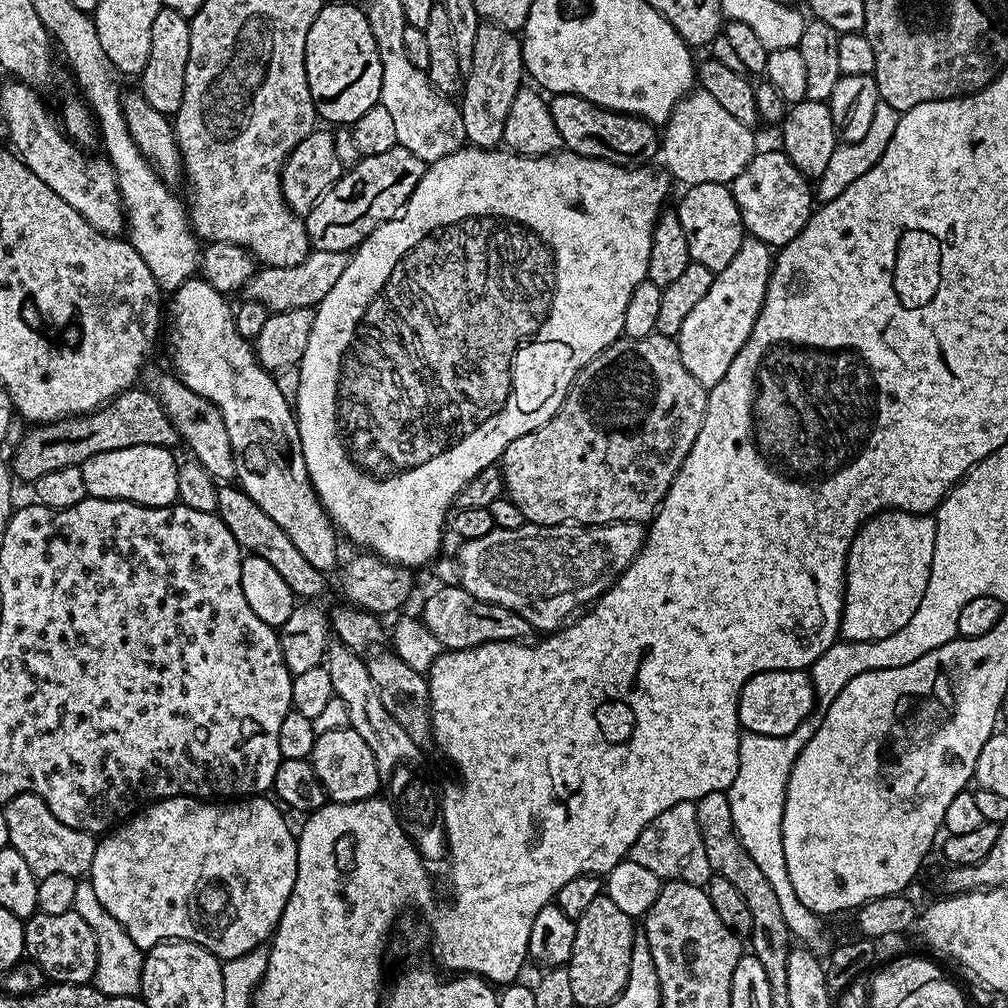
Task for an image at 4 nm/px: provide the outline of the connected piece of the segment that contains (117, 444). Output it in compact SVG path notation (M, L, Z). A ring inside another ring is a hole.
M133 386L94 412L86 412L82 416L64 416L51 424L29 427L13 451L10 471L17 481L35 482L42 478L42 474L50 474L50 470L82 465L94 458L94 454L143 444L172 450L178 444L178 435L155 395L151 391L143 392L140 386Z

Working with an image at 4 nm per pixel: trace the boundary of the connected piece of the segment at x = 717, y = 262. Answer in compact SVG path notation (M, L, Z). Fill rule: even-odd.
M694 184L680 200L675 209L682 222L682 230L686 230L686 242L690 246L690 254L695 263L706 266L713 274L730 266L730 258L738 254L742 242L746 239L744 223L740 217L738 206L732 197L732 189L727 184Z

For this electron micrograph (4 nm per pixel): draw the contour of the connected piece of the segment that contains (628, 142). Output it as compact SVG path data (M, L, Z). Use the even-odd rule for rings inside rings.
M555 93L548 100L550 118L558 126L564 148L580 156L593 156L599 160L609 160L615 164L648 166L661 155L662 136L657 125L643 120L641 116L628 116L624 112L612 112L598 106L578 94Z

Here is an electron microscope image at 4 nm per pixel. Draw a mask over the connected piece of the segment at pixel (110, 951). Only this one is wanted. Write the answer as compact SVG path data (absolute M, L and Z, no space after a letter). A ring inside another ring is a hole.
M84 878L77 883L74 890L74 906L72 911L78 914L78 918L86 921L86 926L94 930L94 942L96 943L96 974L94 977L94 986L102 994L107 996L134 996L139 993L140 979L142 978L142 968L145 953L126 934L126 930L98 902L98 894L94 894L94 886L91 879Z

